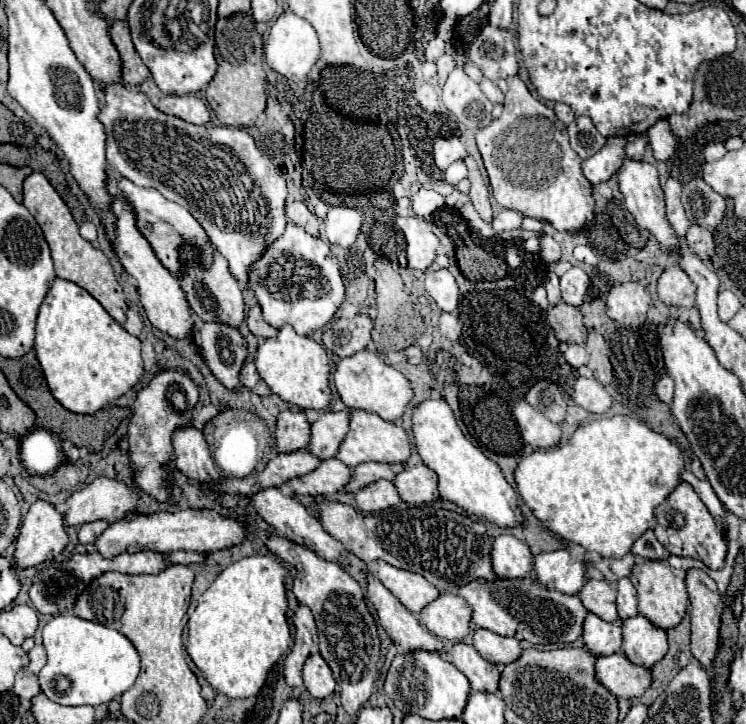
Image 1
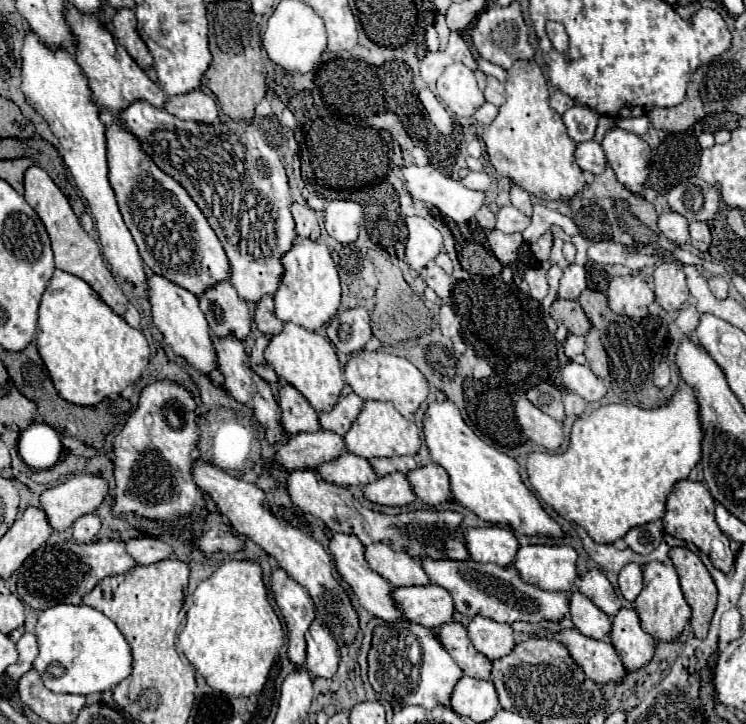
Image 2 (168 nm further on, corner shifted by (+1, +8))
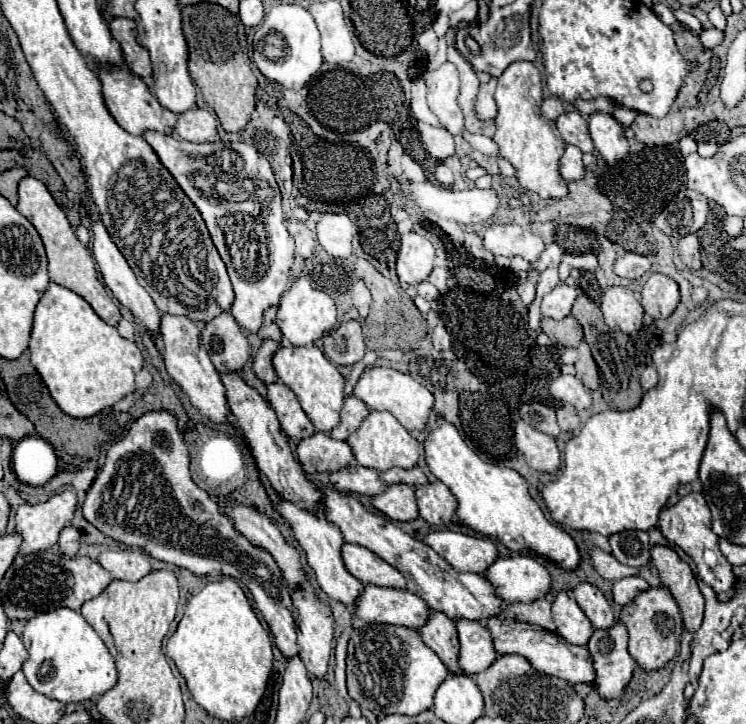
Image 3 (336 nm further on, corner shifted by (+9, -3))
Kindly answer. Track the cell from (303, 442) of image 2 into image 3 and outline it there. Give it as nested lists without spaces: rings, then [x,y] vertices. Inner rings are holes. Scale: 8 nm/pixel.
[[[315,433],[297,445],[299,463],[305,473],[333,473],[353,463],[353,451],[345,441],[335,441],[325,433]]]

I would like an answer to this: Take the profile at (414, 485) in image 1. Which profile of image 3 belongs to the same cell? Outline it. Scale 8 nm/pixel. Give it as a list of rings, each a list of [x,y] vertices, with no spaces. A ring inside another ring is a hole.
[[[441,481],[415,487],[415,497],[419,505],[419,517],[423,517],[427,523],[441,527],[453,519],[457,501]]]

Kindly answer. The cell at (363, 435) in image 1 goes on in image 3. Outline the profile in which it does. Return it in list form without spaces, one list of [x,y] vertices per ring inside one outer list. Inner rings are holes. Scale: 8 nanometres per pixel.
[[[371,411],[361,427],[353,431],[347,439],[349,447],[353,449],[353,457],[361,467],[369,467],[375,471],[387,471],[391,467],[411,469],[417,465],[419,459],[419,443],[415,437],[407,433],[403,425],[389,413],[389,411]]]

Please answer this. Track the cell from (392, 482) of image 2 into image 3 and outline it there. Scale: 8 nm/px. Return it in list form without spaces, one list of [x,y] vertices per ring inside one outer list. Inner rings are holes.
[[[403,483],[389,485],[383,493],[373,495],[371,505],[393,521],[413,521],[419,515],[413,487]]]

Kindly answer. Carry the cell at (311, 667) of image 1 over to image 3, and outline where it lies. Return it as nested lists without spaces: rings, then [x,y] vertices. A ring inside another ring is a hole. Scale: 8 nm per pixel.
[[[299,587],[293,593],[293,609],[295,609],[295,623],[297,623],[297,645],[299,645],[299,659],[307,667],[307,671],[323,679],[329,667],[329,657],[331,657],[331,639],[333,639],[333,617],[331,609],[315,599],[315,595],[303,587]]]

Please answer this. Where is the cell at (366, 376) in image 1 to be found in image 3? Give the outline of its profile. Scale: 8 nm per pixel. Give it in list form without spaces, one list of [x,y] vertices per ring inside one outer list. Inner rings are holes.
[[[367,367],[359,381],[353,387],[353,395],[361,399],[369,409],[385,409],[389,411],[409,433],[421,431],[429,419],[433,407],[433,395],[421,383],[417,383],[411,375],[399,373],[387,367]]]

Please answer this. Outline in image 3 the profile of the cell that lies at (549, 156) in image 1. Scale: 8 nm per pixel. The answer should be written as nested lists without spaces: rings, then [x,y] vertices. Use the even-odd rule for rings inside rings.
[[[511,63],[497,79],[495,101],[499,115],[495,117],[497,131],[493,141],[499,145],[499,157],[507,159],[515,171],[517,181],[525,191],[537,193],[541,199],[563,199],[569,189],[559,173],[559,159],[563,157],[565,143],[555,127],[555,121],[541,115],[541,75],[533,63]]]

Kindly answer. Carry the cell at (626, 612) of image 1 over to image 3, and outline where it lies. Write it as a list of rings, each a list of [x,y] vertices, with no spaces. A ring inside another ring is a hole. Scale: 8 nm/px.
[[[639,575],[623,577],[623,579],[613,583],[613,601],[619,603],[619,605],[627,605],[629,601],[633,601],[647,587],[649,587],[649,583]]]

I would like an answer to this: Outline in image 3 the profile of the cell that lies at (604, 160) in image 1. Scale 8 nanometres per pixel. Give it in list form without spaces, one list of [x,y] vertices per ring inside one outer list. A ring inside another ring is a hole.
[[[567,145],[561,161],[559,161],[559,169],[565,181],[579,181],[585,177],[585,165],[583,165],[583,153],[579,147],[575,145]]]

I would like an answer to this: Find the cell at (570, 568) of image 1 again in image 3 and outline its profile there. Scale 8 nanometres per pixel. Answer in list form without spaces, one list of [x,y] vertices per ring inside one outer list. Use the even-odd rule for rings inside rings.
[[[525,555],[499,557],[485,575],[491,579],[497,595],[509,603],[531,603],[543,599],[551,589],[549,571]]]

